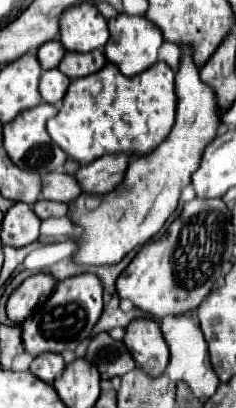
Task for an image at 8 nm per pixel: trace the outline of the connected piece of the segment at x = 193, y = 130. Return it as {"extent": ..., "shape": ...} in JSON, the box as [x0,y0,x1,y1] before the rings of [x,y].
{"extent":[70,49,218,265],"shape":[[[182,49],[180,71],[176,73],[176,123],[170,135],[158,145],[154,153],[146,157],[132,159],[124,181],[106,195],[86,195],[82,193],[74,201],[70,213],[72,223],[84,227],[84,233],[78,237],[80,249],[74,255],[74,261],[80,265],[114,265],[120,263],[136,245],[150,241],[164,225],[168,215],[176,209],[180,191],[190,183],[192,173],[200,165],[204,147],[216,137],[218,131],[218,111],[214,91],[200,81],[198,67],[192,61],[192,51]]]}

